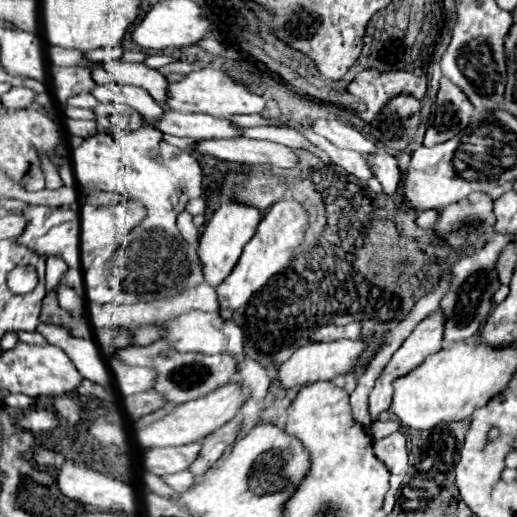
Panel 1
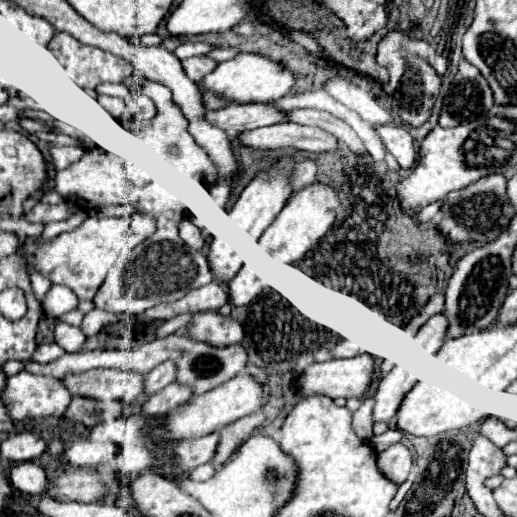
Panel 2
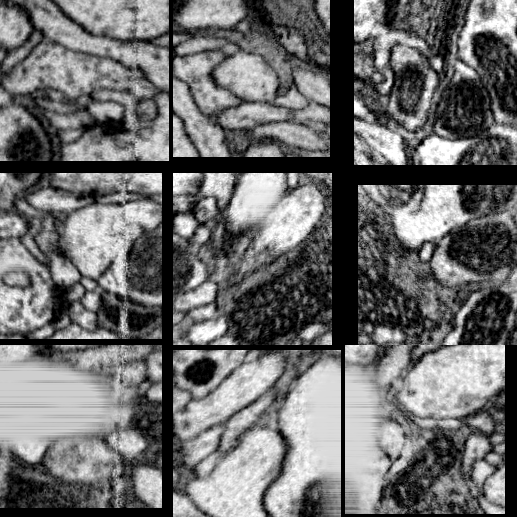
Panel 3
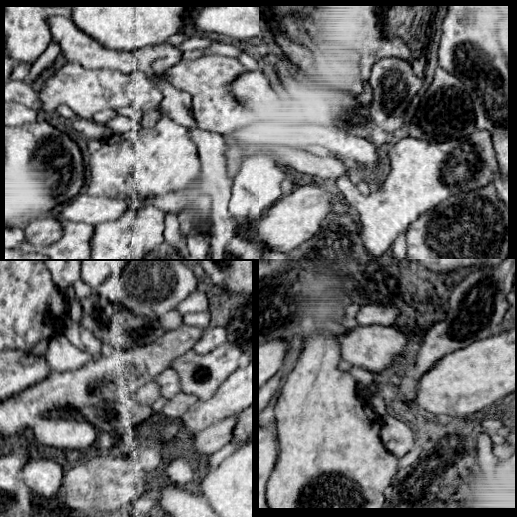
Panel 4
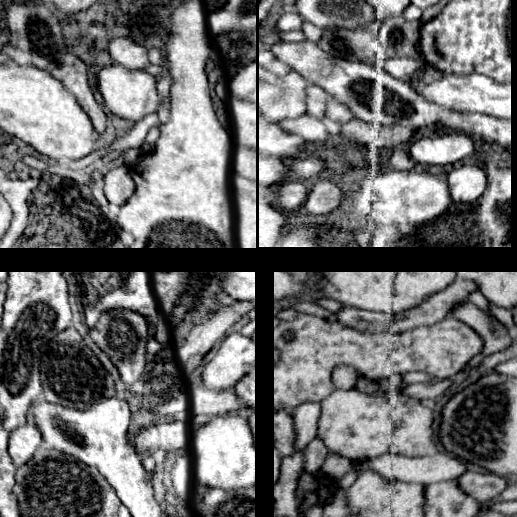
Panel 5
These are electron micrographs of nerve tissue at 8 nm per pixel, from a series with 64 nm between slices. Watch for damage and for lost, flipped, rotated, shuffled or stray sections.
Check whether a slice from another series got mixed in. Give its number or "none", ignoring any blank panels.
none

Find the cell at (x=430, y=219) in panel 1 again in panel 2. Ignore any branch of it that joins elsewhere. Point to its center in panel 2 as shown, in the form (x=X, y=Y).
(x=429, y=212)

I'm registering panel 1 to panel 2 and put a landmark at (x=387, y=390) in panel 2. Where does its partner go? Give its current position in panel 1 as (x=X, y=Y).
(x=387, y=376)

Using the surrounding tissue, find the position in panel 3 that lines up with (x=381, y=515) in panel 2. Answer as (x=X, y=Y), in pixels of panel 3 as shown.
(x=375, y=485)

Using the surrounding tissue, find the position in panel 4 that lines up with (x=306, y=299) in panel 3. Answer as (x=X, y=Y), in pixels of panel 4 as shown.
(x=302, y=294)

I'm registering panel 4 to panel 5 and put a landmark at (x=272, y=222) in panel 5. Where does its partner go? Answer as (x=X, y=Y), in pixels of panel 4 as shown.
(x=216, y=488)

